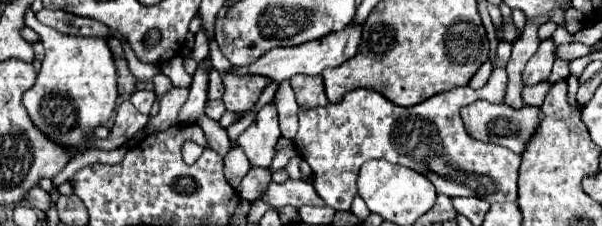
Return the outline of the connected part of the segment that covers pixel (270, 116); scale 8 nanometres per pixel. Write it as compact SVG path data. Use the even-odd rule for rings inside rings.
M267 103L257 113L255 121L237 139L237 143L243 147L251 165L269 167L275 153L275 143L279 137L281 133L279 133L279 123L277 123L277 109L273 103Z

